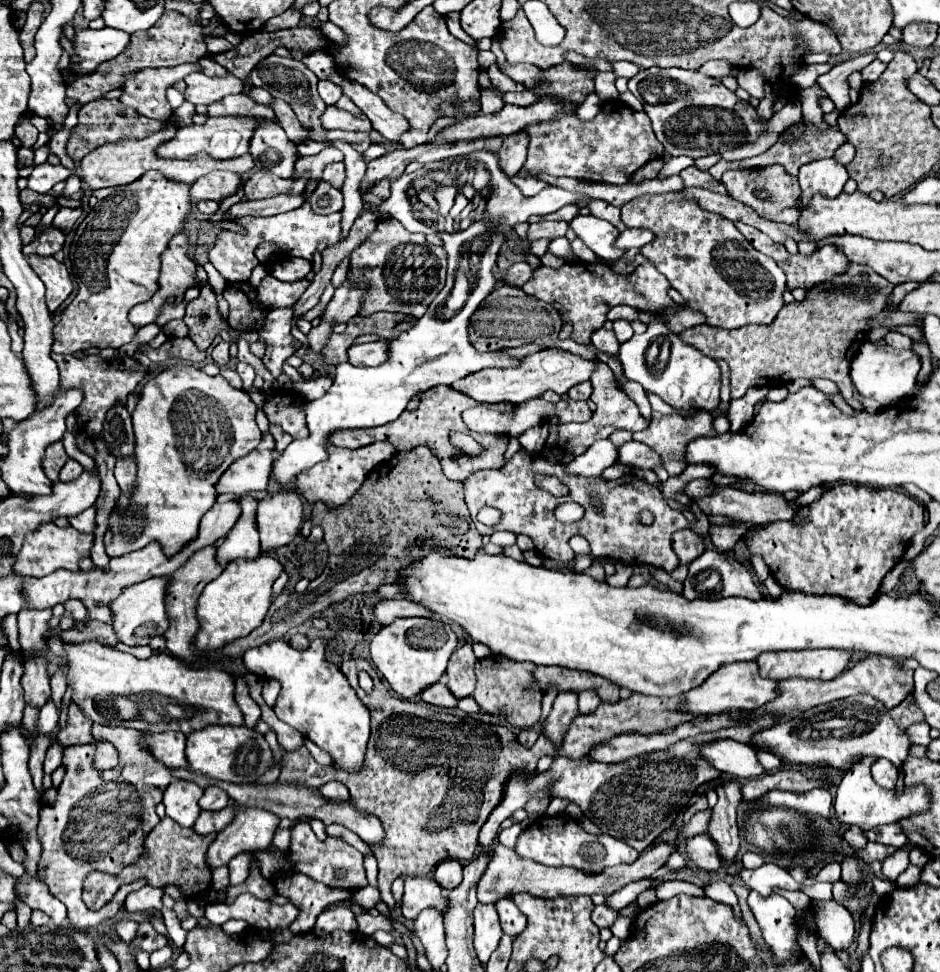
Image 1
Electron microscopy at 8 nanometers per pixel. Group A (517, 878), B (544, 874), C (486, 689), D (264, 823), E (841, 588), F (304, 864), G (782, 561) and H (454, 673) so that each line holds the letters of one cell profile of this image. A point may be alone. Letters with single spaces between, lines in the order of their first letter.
A B
C
D
E G
F
H

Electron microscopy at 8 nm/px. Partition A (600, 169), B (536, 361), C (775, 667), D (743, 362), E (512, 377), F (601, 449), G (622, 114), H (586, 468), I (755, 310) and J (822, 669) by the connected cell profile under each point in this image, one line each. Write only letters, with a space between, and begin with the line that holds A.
A G
B E
C J
D
F H
I

